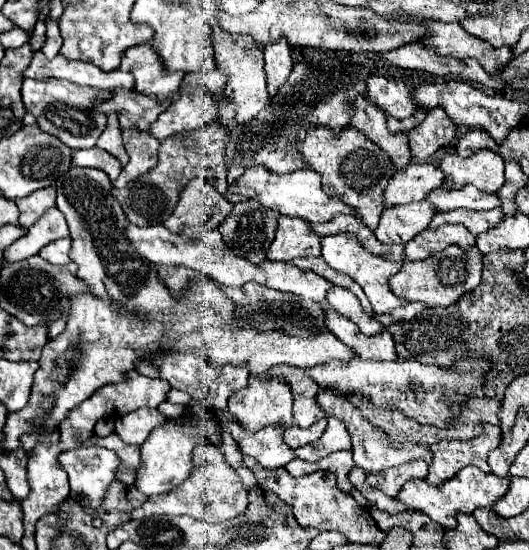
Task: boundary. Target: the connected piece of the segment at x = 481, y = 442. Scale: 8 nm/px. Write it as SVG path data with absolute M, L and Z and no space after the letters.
M487 424L483 426L481 436L469 442L437 442L431 446L433 450L433 464L429 466L427 482L433 486L441 486L443 482L451 480L461 468L477 466L483 472L489 472L487 454L489 450L497 448L501 442L501 428Z

